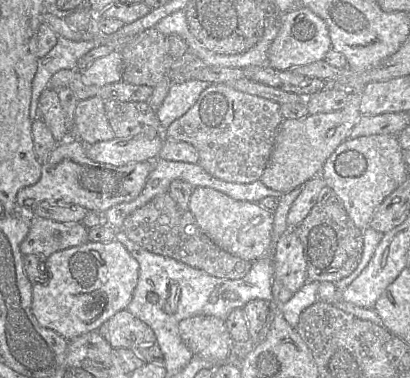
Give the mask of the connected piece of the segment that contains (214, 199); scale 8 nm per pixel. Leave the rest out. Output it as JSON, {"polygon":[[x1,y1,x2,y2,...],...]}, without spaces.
{"polygon":[[208,187,194,188,189,211,198,226,222,250,248,261,256,261,272,254,274,214,259,203,237,201]]}

